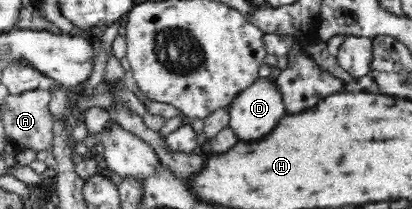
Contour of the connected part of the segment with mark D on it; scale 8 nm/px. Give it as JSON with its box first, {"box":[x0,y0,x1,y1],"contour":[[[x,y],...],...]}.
{"box":[229,76,287,141],"contour":[[[269,76],[256,78],[246,89],[236,94],[229,106],[229,125],[242,141],[266,137],[266,133],[271,133],[271,129],[287,114],[282,92],[276,80]]]}

